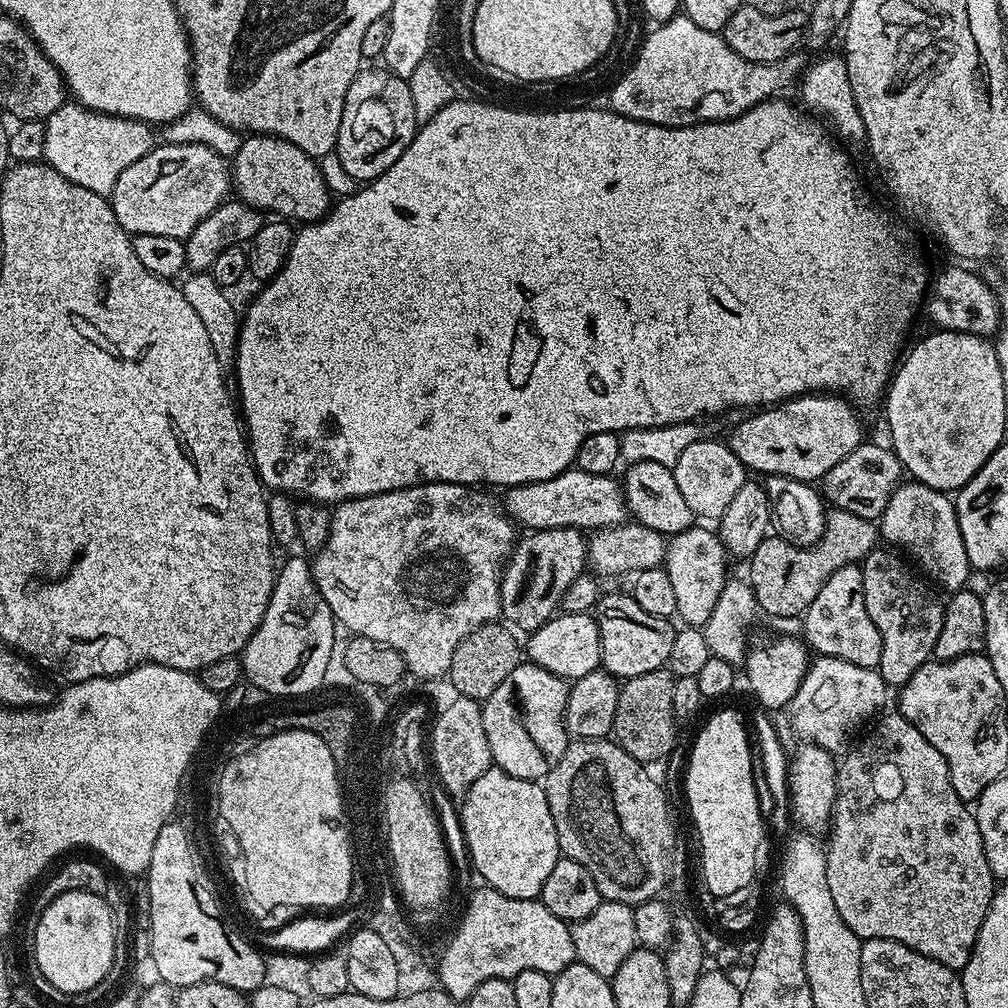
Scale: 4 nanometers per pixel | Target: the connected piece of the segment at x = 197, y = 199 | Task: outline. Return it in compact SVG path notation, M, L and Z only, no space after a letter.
M161 143L142 158L138 158L138 162L126 166L122 174L118 174L118 182L114 182L114 190L110 197L114 214L121 226L132 236L166 234L166 238L185 241L196 229L198 222L202 222L206 214L210 214L219 204L224 203L229 195L228 164L229 161L214 150L210 150L210 146Z

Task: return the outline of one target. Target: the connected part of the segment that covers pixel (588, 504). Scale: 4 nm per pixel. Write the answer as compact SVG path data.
M574 466L546 482L519 484L516 488L507 489L503 495L504 511L521 529L526 528L524 530L613 528L615 524L625 523L626 517L629 515L624 489L621 481L615 475L586 474Z

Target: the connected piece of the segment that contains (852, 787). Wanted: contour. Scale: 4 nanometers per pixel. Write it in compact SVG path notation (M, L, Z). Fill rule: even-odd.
M899 714L883 716L875 721L876 729L860 745L856 744L844 757L849 756L844 761L842 759L839 761L836 769L836 801L832 807L832 822L827 833L828 844L826 843L824 853L826 883L830 886L830 895L834 897L834 906L838 914L842 914L842 922L846 922L846 926L850 926L850 930L854 930L854 934L862 942L866 940L902 942L902 946L910 946L910 950L926 954L926 958L934 958L934 962L942 962L942 966L963 970L966 962L970 962L978 930L982 930L982 922L990 910L990 902L996 893L998 880L992 875L990 862L986 862L986 850L982 846L982 834L978 830L973 809L962 798L958 798L954 782L950 782L946 758L942 758L942 754L938 754L938 750L934 750L934 746L930 746L926 738L922 738L922 730L918 730L918 726L911 724L905 716Z

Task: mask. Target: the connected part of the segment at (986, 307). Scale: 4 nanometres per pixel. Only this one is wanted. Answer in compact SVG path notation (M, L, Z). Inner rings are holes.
M960 267L964 268L944 268L934 276L934 287L930 292L931 299L926 304L926 312L928 308L929 318L936 323L933 325L945 332L969 332L985 338L995 337L1001 326L997 293L983 275L975 276L968 269L971 267Z

